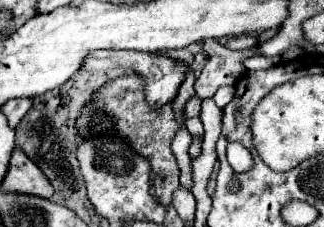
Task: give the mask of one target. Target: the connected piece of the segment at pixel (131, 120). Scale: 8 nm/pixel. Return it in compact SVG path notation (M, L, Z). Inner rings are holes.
M125 73L125 75L119 75L115 77L113 81L109 81L107 85L103 85L99 91L97 91L97 97L93 103L89 103L81 115L77 117L77 133L81 135L87 135L89 131L97 133L97 135L103 135L105 131L109 133L119 133L121 137L129 139L129 143L133 143L137 147L139 153L143 153L149 161L151 161L151 175L153 175L153 195L155 199L161 203L161 205L171 205L173 201L173 193L179 189L179 169L175 165L175 155L171 151L171 141L177 133L177 129L181 129L181 121L175 117L175 111L173 111L173 105L163 105L161 109L149 109L149 103L145 101L145 93L143 93L143 87L145 87L145 81L141 75L137 73Z

